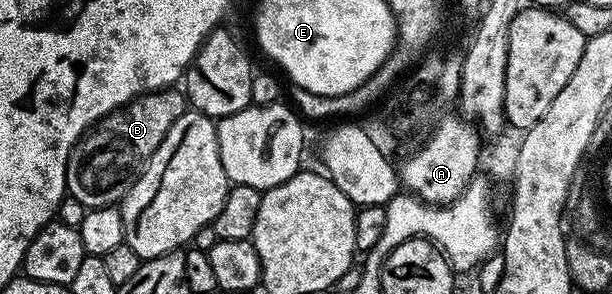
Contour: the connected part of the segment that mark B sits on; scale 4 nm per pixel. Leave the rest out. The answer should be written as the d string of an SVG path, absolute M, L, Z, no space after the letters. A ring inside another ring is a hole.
M170 87L158 89L155 93L145 93L142 97L128 101L122 109L117 109L114 113L108 113L106 117L102 117L85 136L78 139L69 157L65 180L68 196L79 199L79 203L83 203L86 209L117 205L129 192L130 187L137 182L139 175L145 170L146 163L151 159L151 155L155 155L159 143L163 143L167 131L171 131L175 119L179 119L179 115L183 115L186 111L187 98L184 92Z

